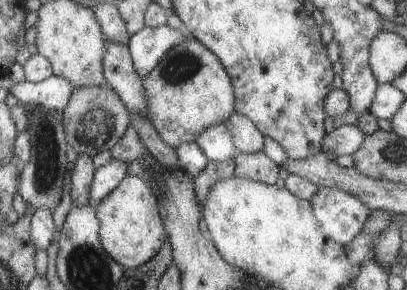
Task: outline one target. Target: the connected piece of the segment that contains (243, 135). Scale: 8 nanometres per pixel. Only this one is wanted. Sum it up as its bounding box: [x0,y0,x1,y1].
[225,112,264,153]

